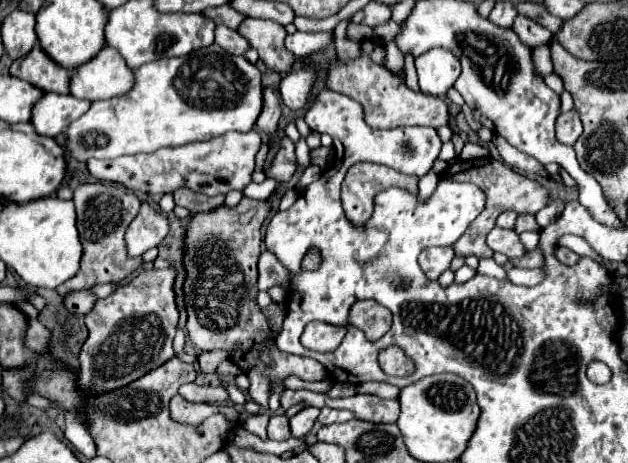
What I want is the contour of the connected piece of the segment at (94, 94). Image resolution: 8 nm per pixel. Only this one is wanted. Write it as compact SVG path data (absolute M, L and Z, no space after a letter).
M104 46L90 62L72 72L70 94L90 102L122 96L134 86L132 74L134 70L124 62L124 58L120 58L112 46Z

